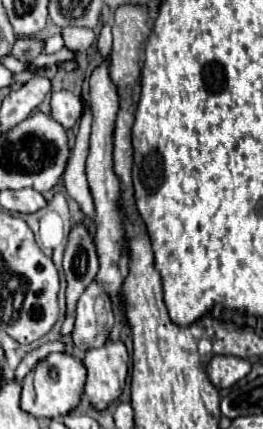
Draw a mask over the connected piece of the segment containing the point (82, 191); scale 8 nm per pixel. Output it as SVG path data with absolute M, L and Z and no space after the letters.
M84 101L84 111L80 117L80 129L76 135L76 145L72 149L70 163L64 171L64 187L66 187L66 193L80 205L86 219L94 219L94 203L92 203L92 195L90 195L86 175L84 175L84 161L88 157L90 125L92 125L92 111Z

